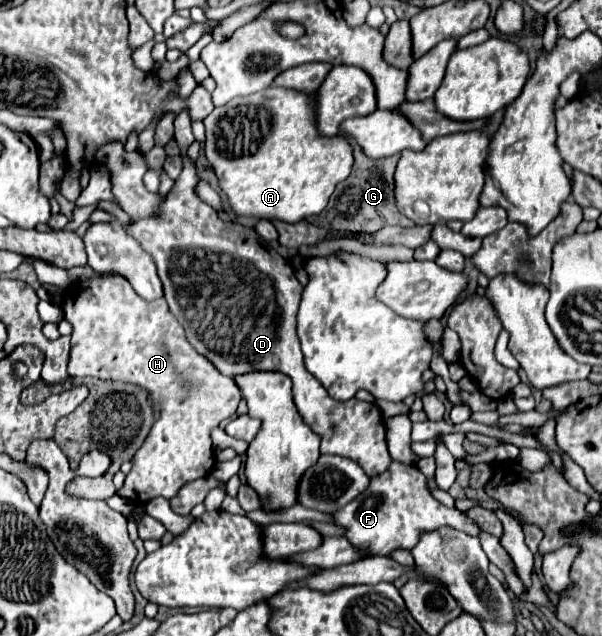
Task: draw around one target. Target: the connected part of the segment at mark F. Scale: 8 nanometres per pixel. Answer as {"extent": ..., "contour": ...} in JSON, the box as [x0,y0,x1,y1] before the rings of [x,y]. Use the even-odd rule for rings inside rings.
{"extent":[333,462,479,556],"contour":[[[393,462],[387,474],[379,474],[379,478],[371,480],[371,486],[351,500],[347,506],[335,510],[333,522],[343,526],[343,538],[349,540],[351,546],[357,546],[367,556],[391,556],[395,550],[411,550],[423,532],[433,532],[439,526],[451,526],[469,536],[479,536],[479,526],[457,508],[447,508],[439,504],[427,484],[425,476],[415,466],[405,466]]]}

